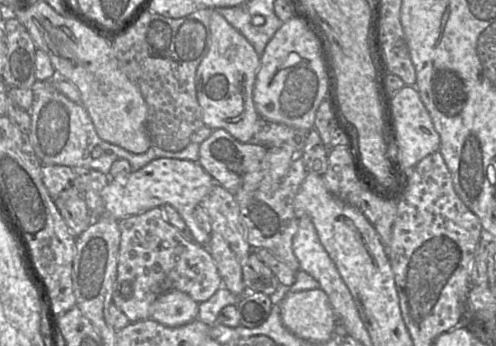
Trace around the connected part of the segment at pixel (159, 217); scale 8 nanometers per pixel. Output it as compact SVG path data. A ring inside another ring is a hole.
M162 206L119 220L118 226L120 245L113 304L131 323L147 319L151 305L164 292L182 291L202 303L222 287L222 278L208 248L191 241L167 222Z

